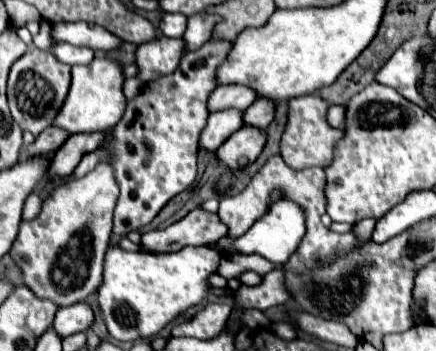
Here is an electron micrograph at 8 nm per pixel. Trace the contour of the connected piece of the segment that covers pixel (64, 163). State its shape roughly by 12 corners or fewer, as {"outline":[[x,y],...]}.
{"outline":[[104,133],[70,135],[54,151],[48,179],[70,177],[82,155],[96,151]]}

